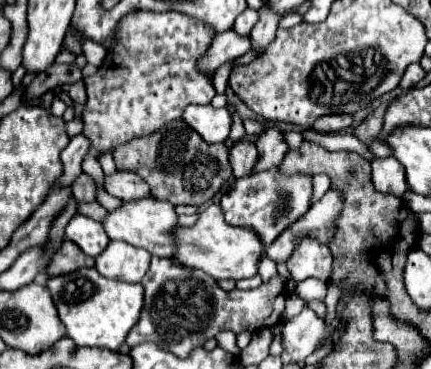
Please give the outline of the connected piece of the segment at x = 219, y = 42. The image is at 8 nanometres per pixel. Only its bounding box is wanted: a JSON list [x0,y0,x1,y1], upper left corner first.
[197,29,251,77]

